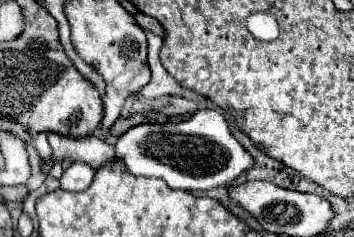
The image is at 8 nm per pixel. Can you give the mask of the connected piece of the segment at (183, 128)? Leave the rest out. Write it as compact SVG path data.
M205 108L185 122L141 124L127 130L115 142L117 158L125 162L131 174L161 178L175 190L211 190L231 184L253 166L253 156L235 140L227 118L217 110Z

